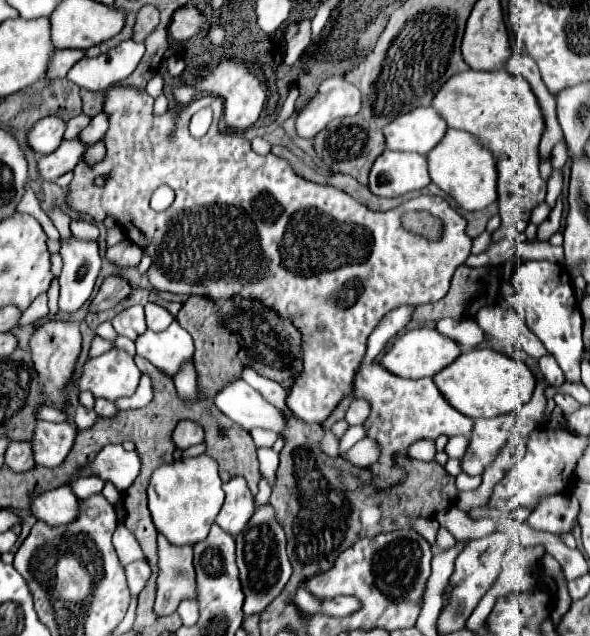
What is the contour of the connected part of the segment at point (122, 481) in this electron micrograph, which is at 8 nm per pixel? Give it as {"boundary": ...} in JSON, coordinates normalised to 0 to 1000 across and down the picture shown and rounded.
{"boundary":[[[186,698],[176,701],[176,708],[166,711],[156,726],[139,733],[139,739],[132,739],[132,745],[125,745],[125,752],[119,752],[119,758],[112,761],[122,761],[132,752],[166,748],[176,758],[190,758],[203,774],[210,774],[234,748],[234,739],[237,723],[231,708],[214,711],[203,698]]]}

